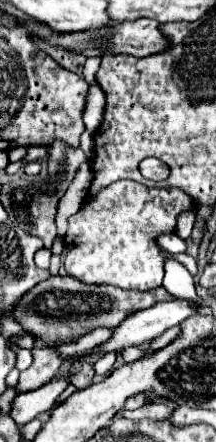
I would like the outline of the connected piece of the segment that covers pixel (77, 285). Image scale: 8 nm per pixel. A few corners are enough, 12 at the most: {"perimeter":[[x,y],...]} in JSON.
{"perimeter":[[71,275],[37,283],[17,319],[47,345],[113,329],[159,301]]}

